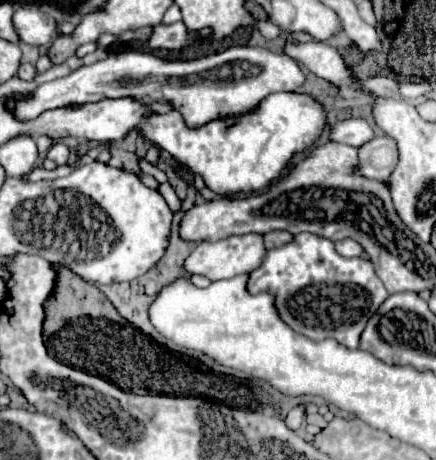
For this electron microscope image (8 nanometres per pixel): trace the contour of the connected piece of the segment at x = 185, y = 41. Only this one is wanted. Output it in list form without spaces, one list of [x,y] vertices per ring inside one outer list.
[[[175,22],[171,26],[157,24],[153,26],[153,34],[149,38],[151,48],[167,48],[167,50],[181,50],[185,46],[193,44],[193,38],[197,36],[207,36],[209,30],[199,30],[199,32],[189,32],[183,22]]]

